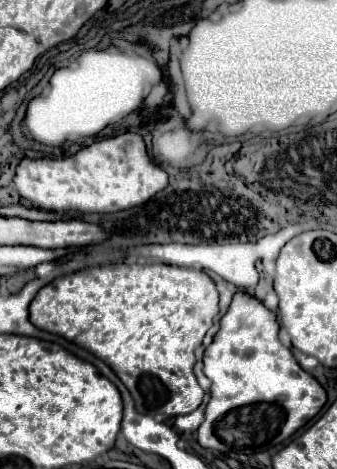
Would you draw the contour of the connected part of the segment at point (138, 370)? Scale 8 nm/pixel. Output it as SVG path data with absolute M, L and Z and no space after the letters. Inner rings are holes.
M169 264L93 266L55 278L43 286L29 306L29 320L37 328L59 334L101 358L127 386L139 414L163 414L171 418L189 414L203 402L203 390L193 374L195 348L213 326L213 316L219 312L217 302L219 294L205 272Z

